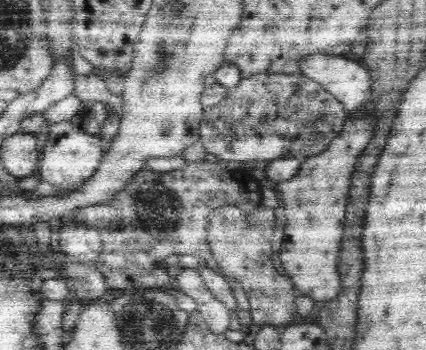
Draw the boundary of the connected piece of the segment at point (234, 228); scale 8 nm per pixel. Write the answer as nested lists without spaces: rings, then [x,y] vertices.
[[[262,204],[252,211],[243,211],[236,206],[221,206],[211,212],[208,220],[207,242],[221,274],[239,282],[249,299],[252,322],[261,327],[288,325],[295,312],[297,290],[279,269],[272,251],[275,224],[275,211]]]

